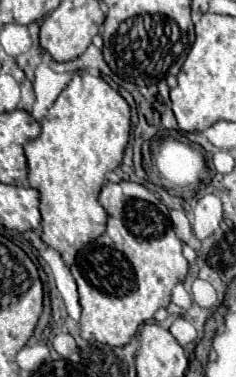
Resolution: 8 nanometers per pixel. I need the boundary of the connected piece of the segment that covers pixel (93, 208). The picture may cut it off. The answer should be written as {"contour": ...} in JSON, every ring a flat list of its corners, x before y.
{"contour":[[74,74,68,86,60,92,56,102,48,108,42,118,42,132,38,138,24,144,28,158,28,182,40,192,40,212,42,212,42,240,60,252,68,266,80,248,96,240,106,230,106,210,98,202,106,174,118,168,122,162,128,138,130,138,130,106,128,102,104,80,92,74]]}

